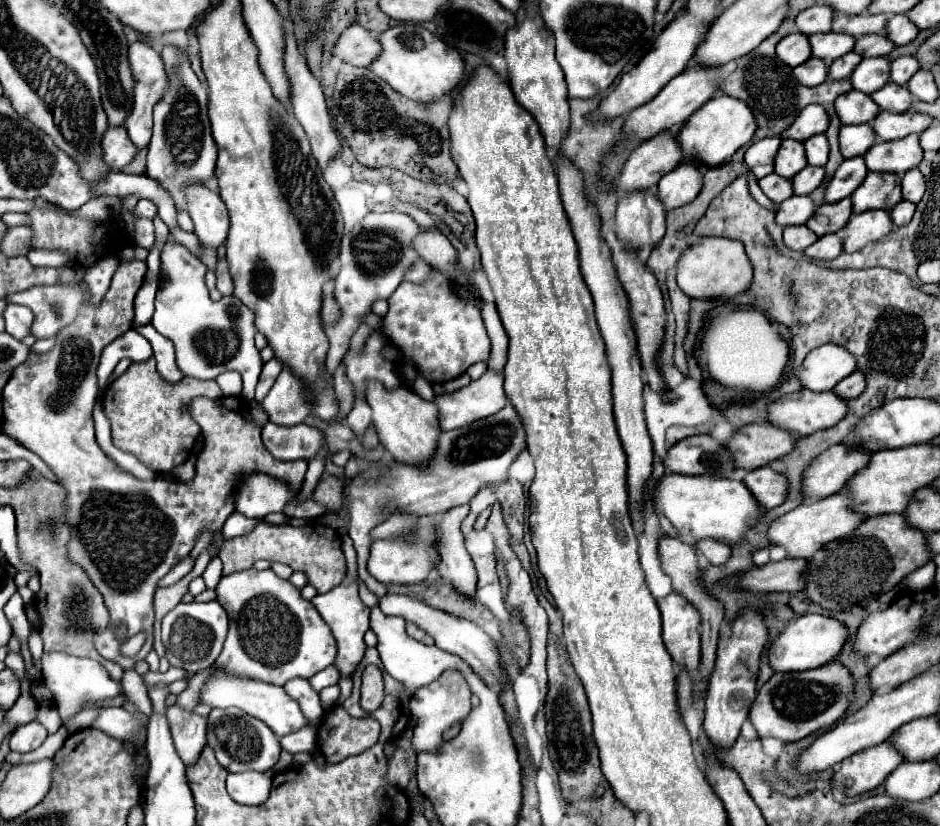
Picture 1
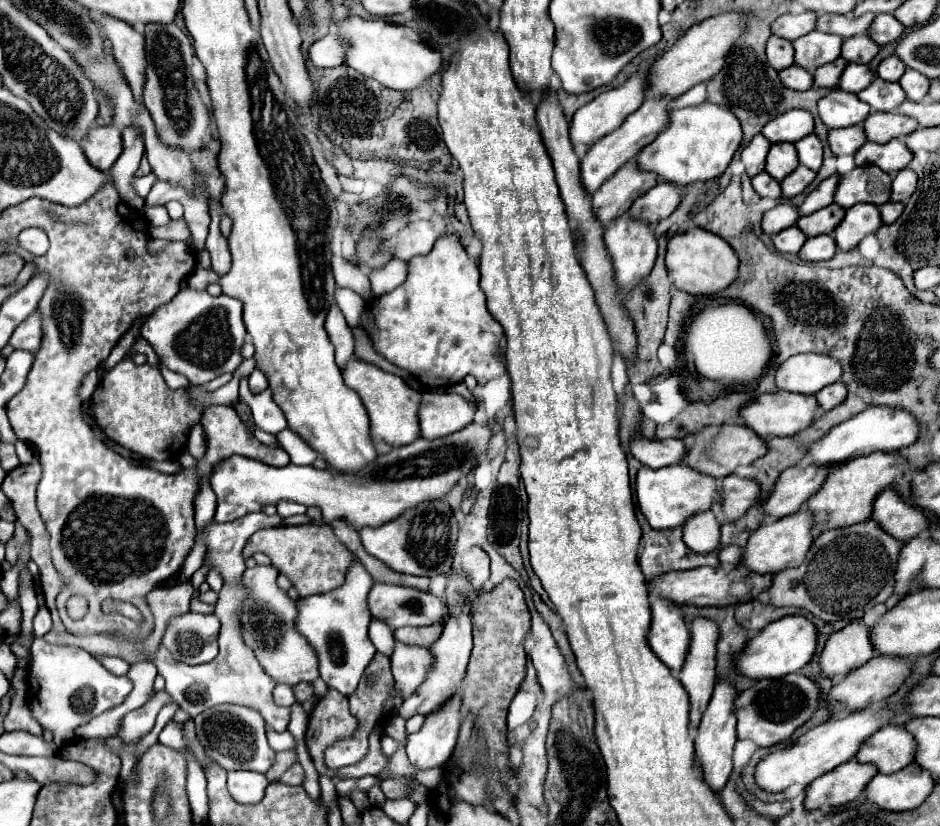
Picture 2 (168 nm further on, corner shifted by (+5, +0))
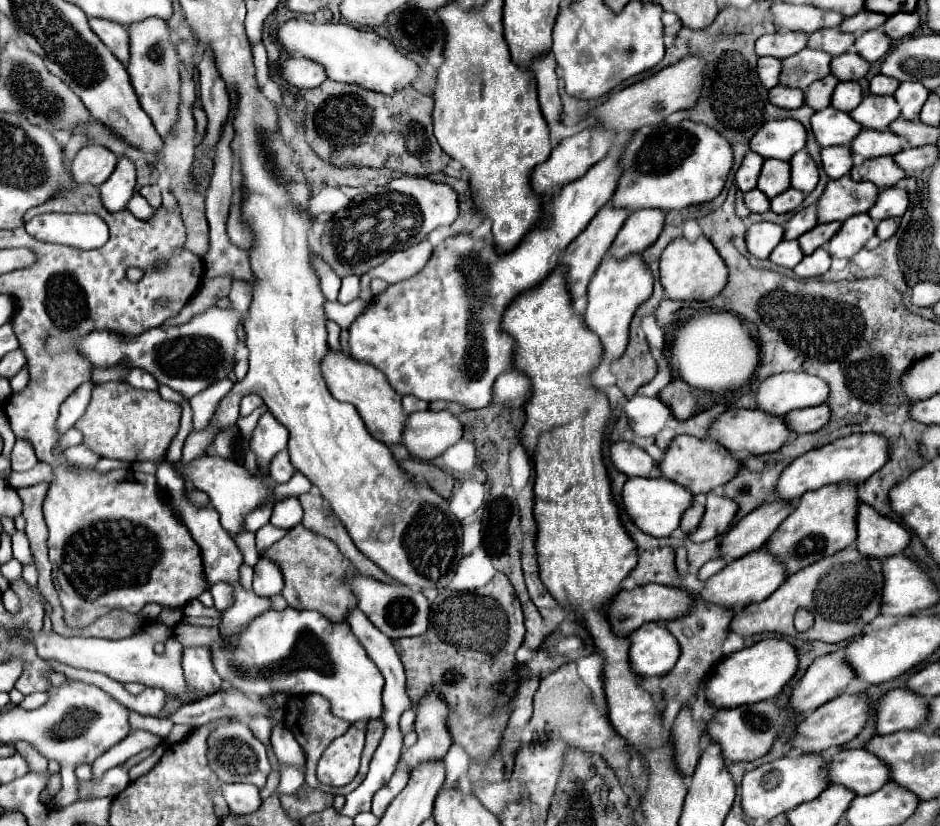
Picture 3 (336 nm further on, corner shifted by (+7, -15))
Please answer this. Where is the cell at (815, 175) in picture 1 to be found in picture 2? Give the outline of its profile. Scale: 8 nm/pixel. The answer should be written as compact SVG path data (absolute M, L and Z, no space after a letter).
M798 166L790 176L786 176L780 186L782 186L782 196L784 198L792 198L796 194L802 194L804 188L816 178L816 172L804 168L804 166Z

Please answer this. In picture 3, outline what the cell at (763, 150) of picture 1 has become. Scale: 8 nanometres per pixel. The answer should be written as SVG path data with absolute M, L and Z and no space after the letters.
M750 151L744 157L744 161L742 161L742 165L736 173L736 185L738 185L740 191L746 193L746 191L752 191L756 187L760 171L762 171L762 163L764 163L764 159L754 151Z

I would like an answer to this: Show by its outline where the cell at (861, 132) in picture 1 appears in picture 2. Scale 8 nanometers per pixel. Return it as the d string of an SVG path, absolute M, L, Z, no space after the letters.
M848 126L828 132L828 144L834 156L842 154L854 154L862 144L866 142L862 126Z

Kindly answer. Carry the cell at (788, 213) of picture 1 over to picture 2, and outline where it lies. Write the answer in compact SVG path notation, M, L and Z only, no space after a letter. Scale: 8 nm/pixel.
M778 204L774 208L770 208L768 212L764 212L762 216L762 230L768 234L768 236L774 236L778 234L780 230L792 226L798 222L798 208L792 206L792 204Z

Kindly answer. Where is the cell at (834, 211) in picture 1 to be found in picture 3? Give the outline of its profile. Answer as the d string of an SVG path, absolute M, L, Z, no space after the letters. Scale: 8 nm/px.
M838 221L820 223L820 225L816 225L814 229L810 229L808 233L800 235L798 243L800 243L804 255L810 255L810 253L814 253L818 247L824 247L824 245L836 235L836 231L840 229L840 225L842 225L842 223L838 223Z

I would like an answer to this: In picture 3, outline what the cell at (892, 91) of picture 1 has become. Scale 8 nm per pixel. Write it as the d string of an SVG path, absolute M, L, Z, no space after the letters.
M868 95L850 115L858 123L862 123L862 127L884 131L884 129L888 129L888 125L894 119L900 117L900 107L898 107L896 99L890 95L886 95L886 97Z

